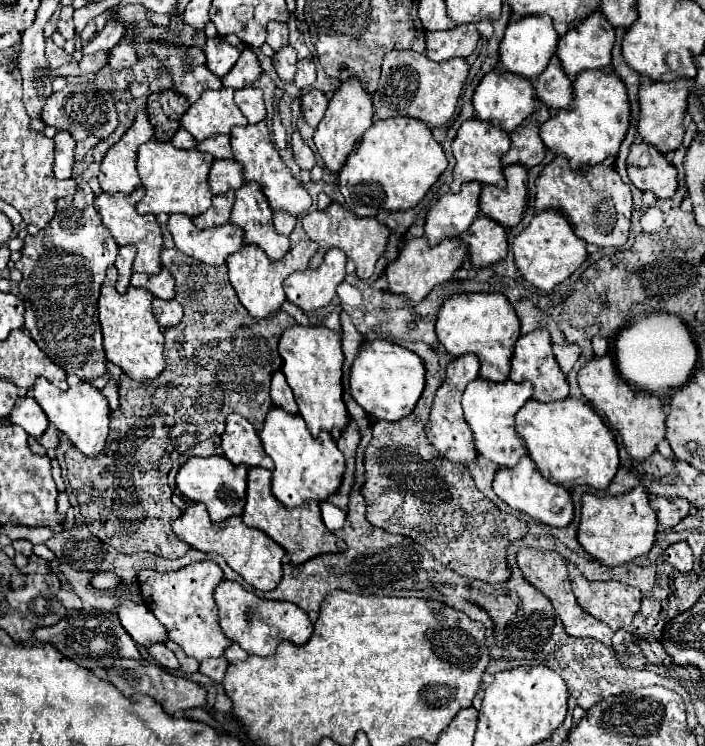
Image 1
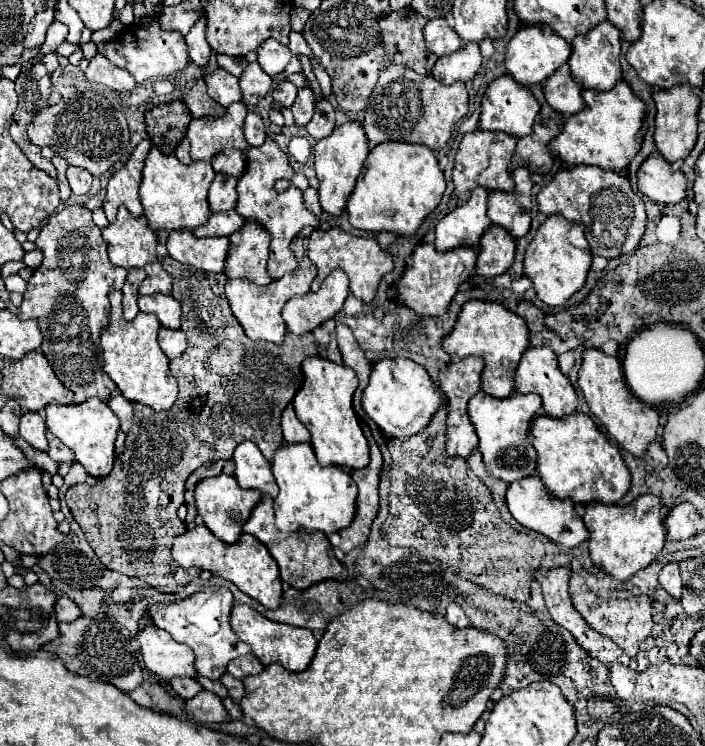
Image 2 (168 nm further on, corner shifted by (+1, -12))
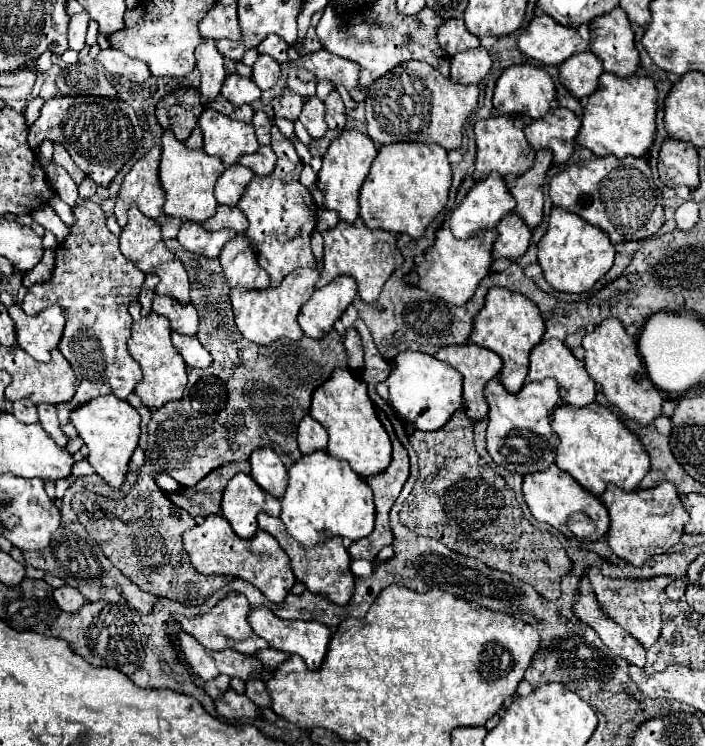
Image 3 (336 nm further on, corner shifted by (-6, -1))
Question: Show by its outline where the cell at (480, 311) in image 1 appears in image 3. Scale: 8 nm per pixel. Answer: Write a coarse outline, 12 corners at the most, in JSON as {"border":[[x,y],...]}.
{"border":[[491,287],[469,341],[503,359],[519,393],[545,323],[533,301]]}

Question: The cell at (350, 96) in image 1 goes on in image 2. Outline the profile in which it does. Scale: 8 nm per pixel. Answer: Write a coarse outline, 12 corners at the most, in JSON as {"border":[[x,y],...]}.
{"border":[[362,124],[316,142],[320,206],[340,216],[370,152]]}

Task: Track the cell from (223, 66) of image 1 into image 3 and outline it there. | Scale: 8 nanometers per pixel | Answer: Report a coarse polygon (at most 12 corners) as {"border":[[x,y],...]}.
{"border":[[229,75],[221,95],[241,107],[261,97],[247,77]]}

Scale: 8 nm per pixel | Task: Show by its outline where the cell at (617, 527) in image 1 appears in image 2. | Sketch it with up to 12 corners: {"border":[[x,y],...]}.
{"border":[[660,498],[586,504],[592,564],[614,580],[666,542]]}

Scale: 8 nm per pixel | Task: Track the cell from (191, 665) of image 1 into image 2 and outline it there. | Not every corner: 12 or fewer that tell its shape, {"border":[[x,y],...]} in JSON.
{"border":[[194,676],[204,690],[210,690],[220,698],[228,696],[218,680],[208,680],[202,676]]}

